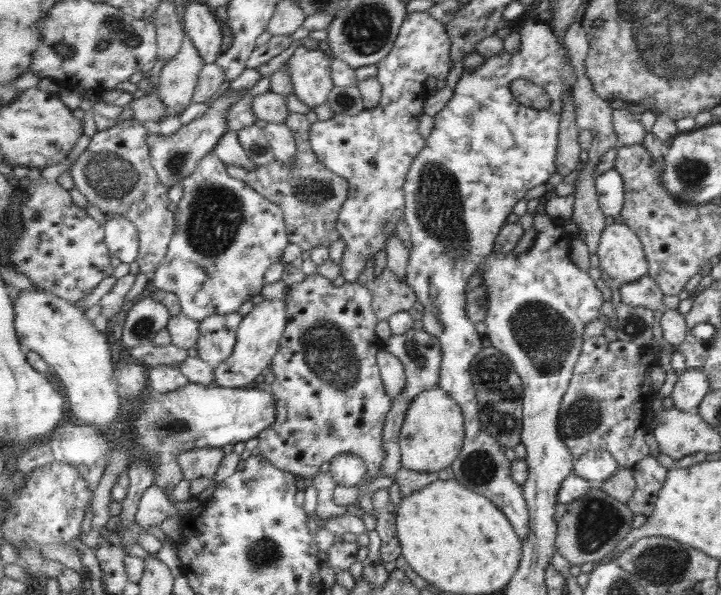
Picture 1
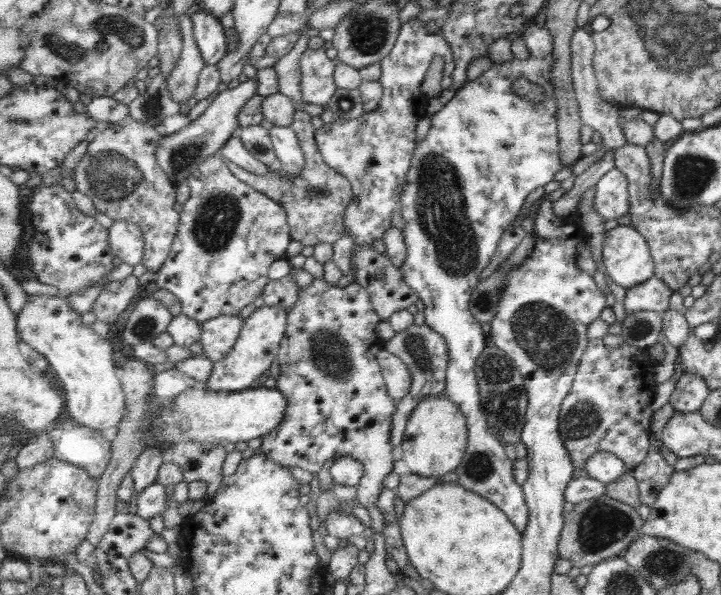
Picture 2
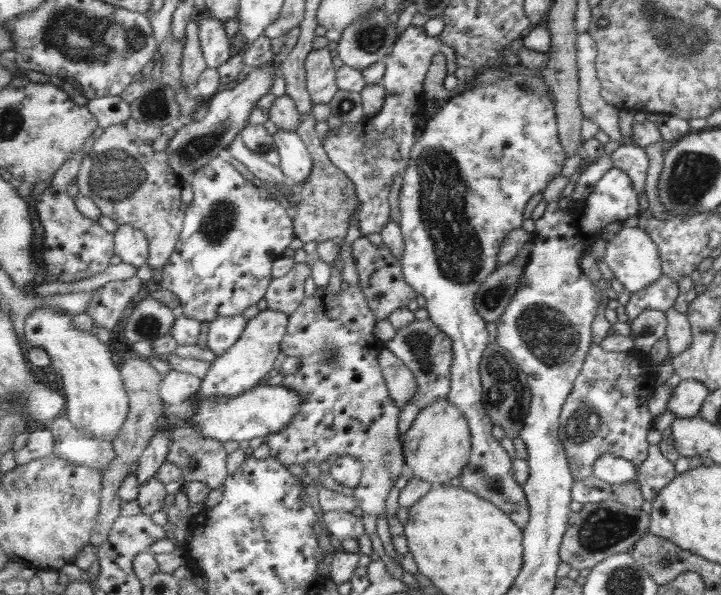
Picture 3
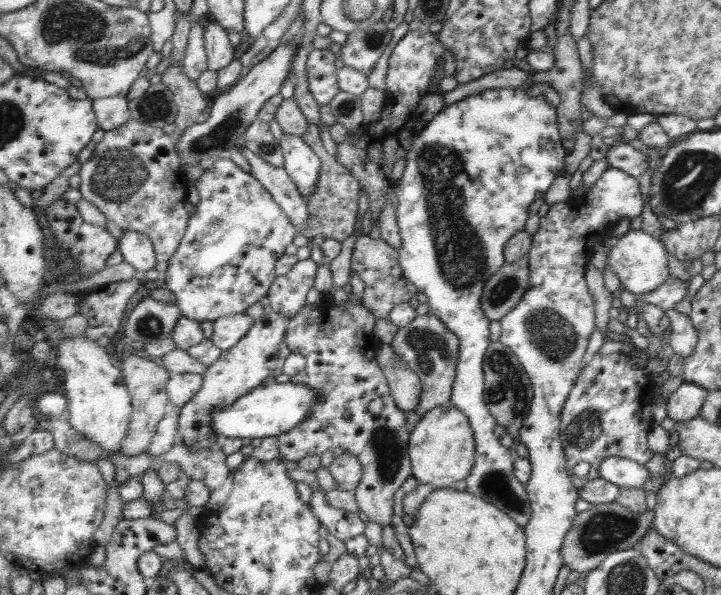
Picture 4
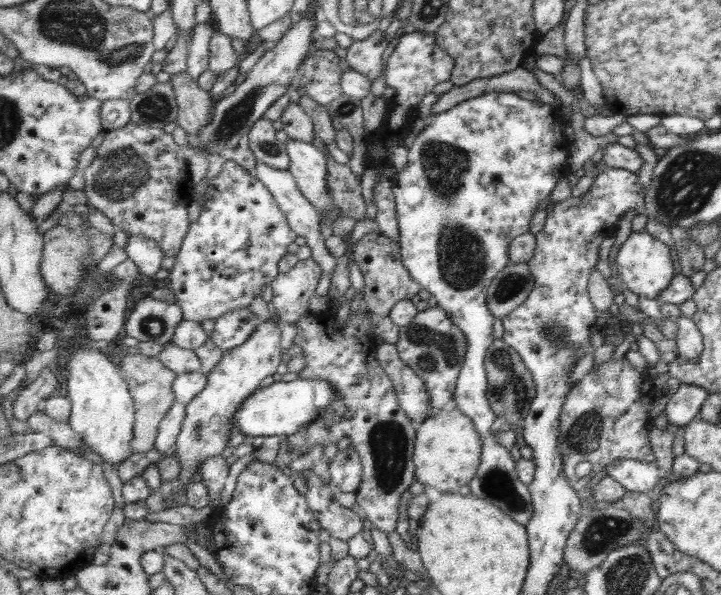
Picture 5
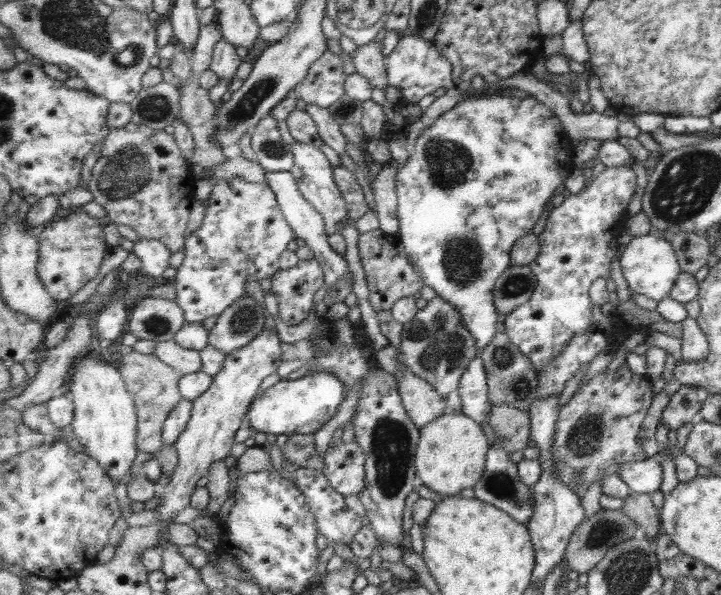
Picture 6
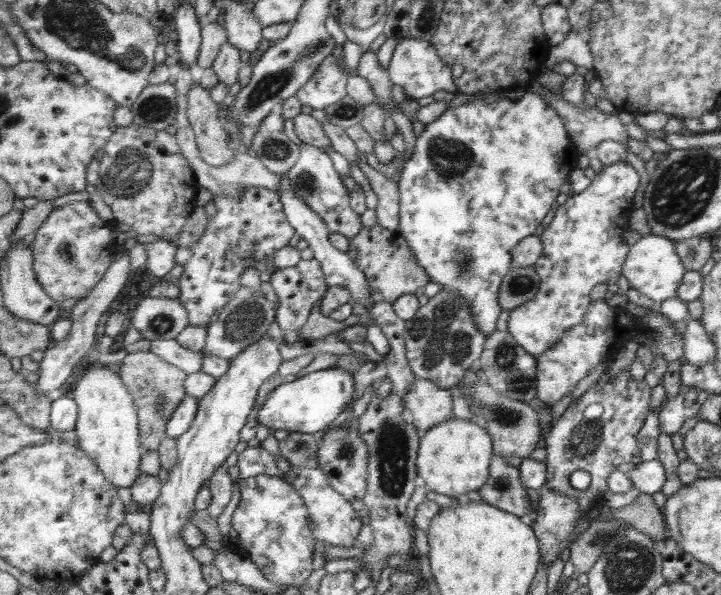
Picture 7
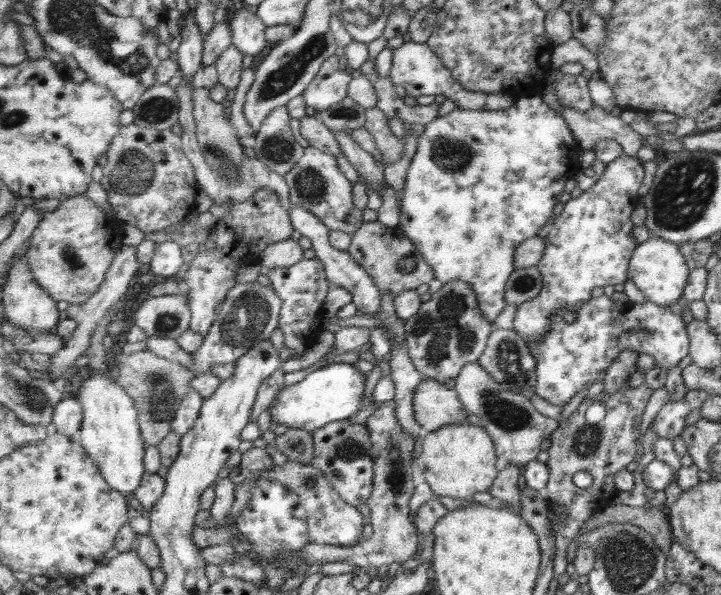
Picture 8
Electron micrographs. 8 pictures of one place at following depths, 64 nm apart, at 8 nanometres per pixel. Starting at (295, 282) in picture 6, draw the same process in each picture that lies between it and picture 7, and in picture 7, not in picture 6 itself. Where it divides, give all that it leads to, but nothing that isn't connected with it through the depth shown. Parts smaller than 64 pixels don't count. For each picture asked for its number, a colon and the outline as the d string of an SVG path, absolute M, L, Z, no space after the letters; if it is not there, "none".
7: M301 260L301 264L293 266L293 268L281 268L277 272L271 274L271 286L279 298L279 314L277 314L277 324L281 326L285 340L291 344L299 344L299 328L305 326L315 302L327 292L327 284L325 284L325 270L323 264L319 260Z

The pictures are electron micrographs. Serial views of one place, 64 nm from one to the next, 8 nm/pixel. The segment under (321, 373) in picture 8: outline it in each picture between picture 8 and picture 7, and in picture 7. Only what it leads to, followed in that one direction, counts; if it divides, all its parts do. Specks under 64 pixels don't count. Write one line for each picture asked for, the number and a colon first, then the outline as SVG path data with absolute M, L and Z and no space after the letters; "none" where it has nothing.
7: M331 366L327 370L311 372L303 376L301 380L281 384L263 404L263 408L257 412L257 424L267 426L271 432L275 430L287 430L291 432L303 432L303 434L319 434L323 432L337 416L345 412L345 408L353 400L355 390L355 378L347 368Z

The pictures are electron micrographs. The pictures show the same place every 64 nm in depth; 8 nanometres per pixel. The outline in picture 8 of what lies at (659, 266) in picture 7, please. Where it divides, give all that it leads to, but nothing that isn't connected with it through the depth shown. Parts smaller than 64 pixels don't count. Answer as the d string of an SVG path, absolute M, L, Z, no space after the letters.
M649 236L633 250L627 266L627 282L633 282L637 290L641 290L641 294L647 298L647 302L655 302L659 306L669 306L681 298L687 276L689 268L685 266L685 260L677 246L667 244L665 240L659 240L655 236Z

